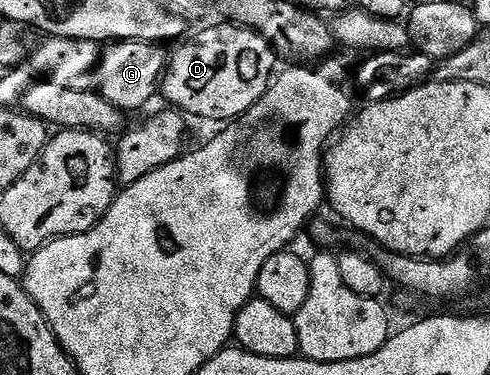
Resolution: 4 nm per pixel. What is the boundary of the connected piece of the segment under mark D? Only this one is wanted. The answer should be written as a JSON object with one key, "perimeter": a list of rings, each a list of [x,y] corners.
{"perimeter":[[[221,25],[225,26],[209,26],[199,31],[168,55],[159,94],[172,109],[190,119],[214,118],[225,124],[247,113],[269,91],[269,83],[275,77],[273,65],[278,65],[279,59],[272,44],[261,34],[245,26]]]}

